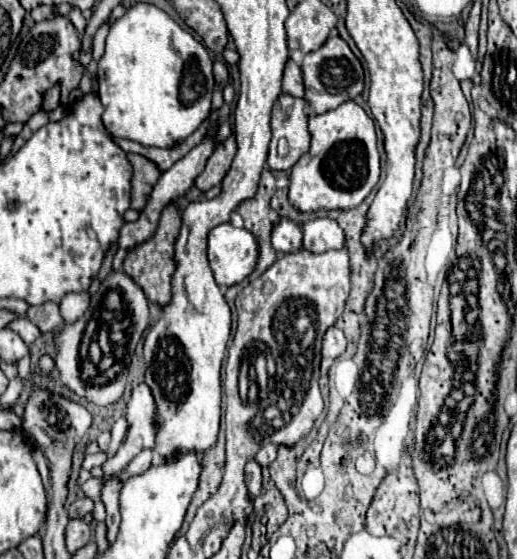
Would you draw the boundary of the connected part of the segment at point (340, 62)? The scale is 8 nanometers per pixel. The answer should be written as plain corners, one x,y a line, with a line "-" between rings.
333,32
319,50
313,50
303,58
301,72
303,72
303,82
305,82
305,100
309,108
313,110
313,114
329,112
363,92
361,62
357,60
357,56
351,52
347,42
337,32

